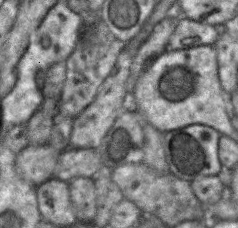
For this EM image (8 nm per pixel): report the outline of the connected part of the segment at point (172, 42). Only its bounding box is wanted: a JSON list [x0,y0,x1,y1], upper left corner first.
[168,17,222,50]

